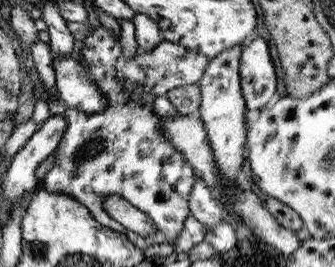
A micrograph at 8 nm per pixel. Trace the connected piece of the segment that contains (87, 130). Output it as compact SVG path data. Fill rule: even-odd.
M91 19L88 29L88 35L83 38L77 52L80 52L82 64L96 88L106 99L106 108L97 113L83 113L77 108L65 108L63 114L66 119L66 128L53 152L55 157L52 166L47 168L39 187L47 189L48 192L59 192L72 197L88 209L98 224L120 233L141 250L154 244L162 244L162 242L173 245L182 230L184 219L189 215L186 202L194 184L194 172L180 151L177 151L170 141L156 130L159 128L159 118L153 113L153 102L156 96L165 95L173 88L199 81L209 58L166 40L160 41L151 51L137 48L133 57L126 58L121 55L119 38L116 38L108 28ZM106 195L119 196L143 212L154 224L155 231L146 236L140 236L112 220L101 207L101 202Z

